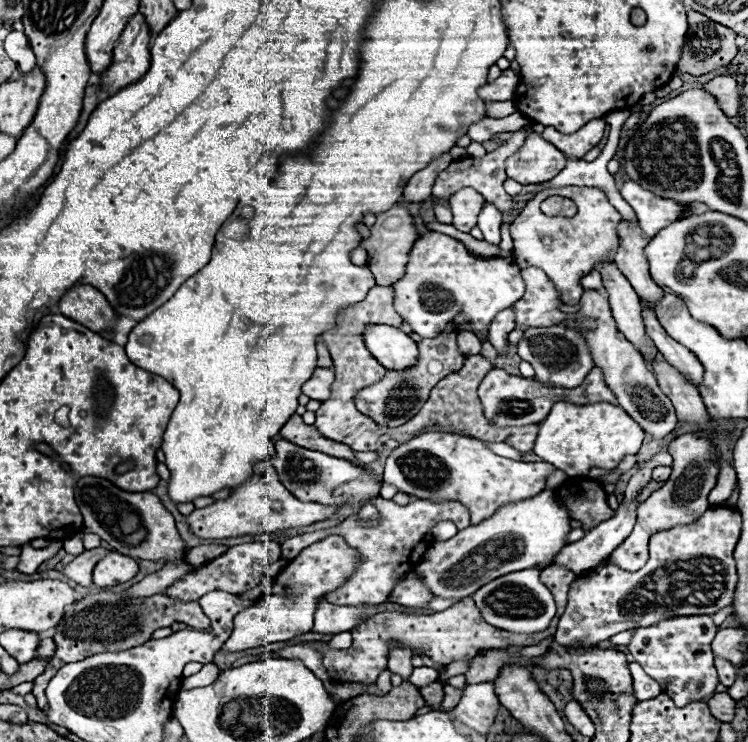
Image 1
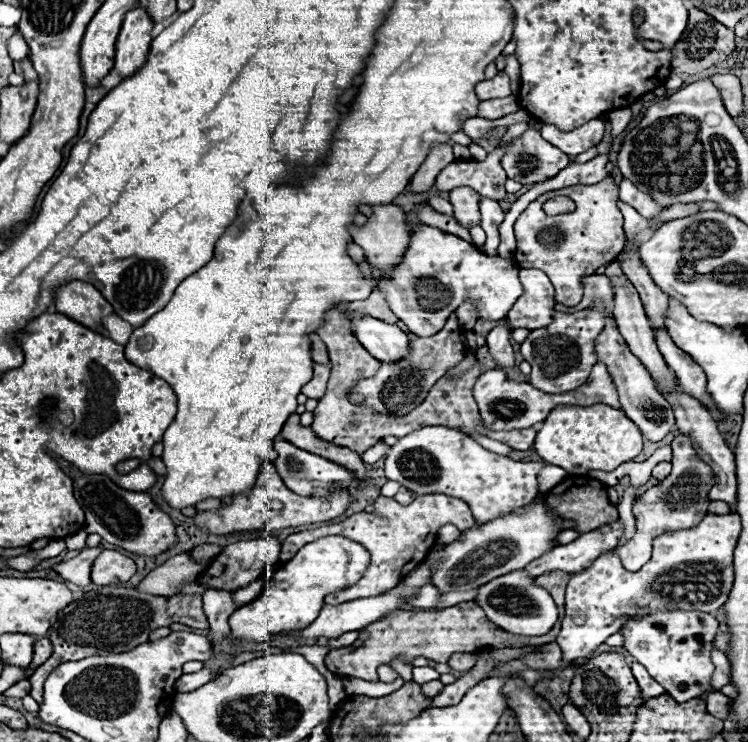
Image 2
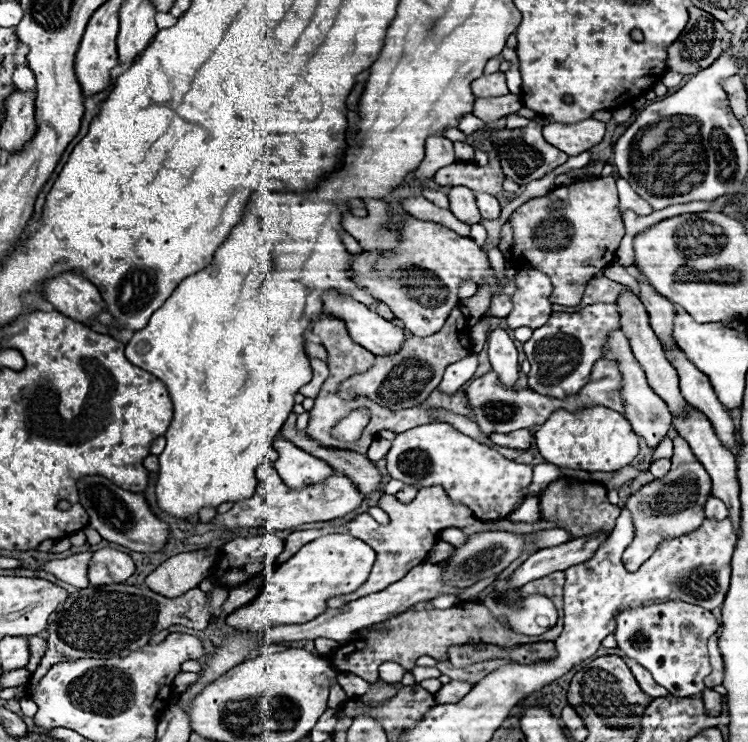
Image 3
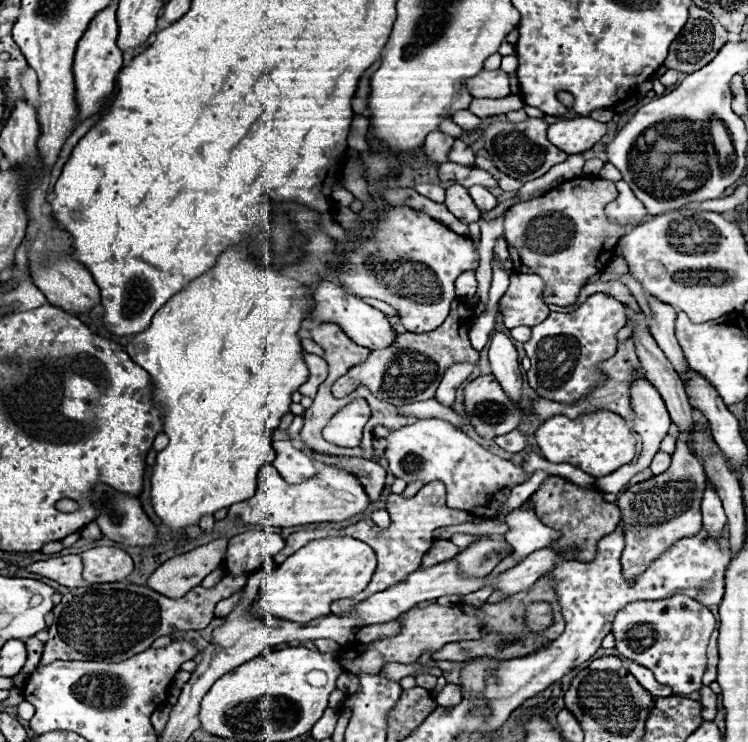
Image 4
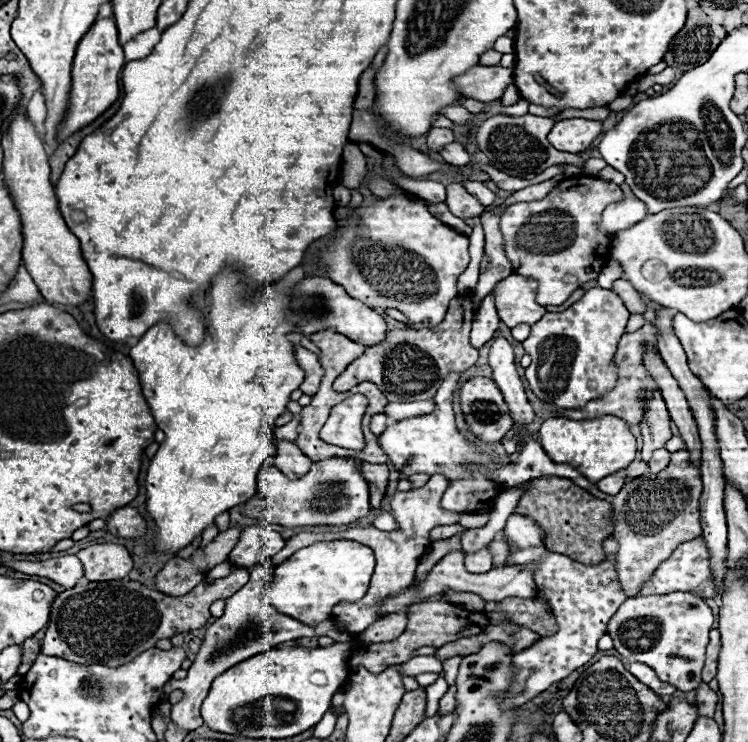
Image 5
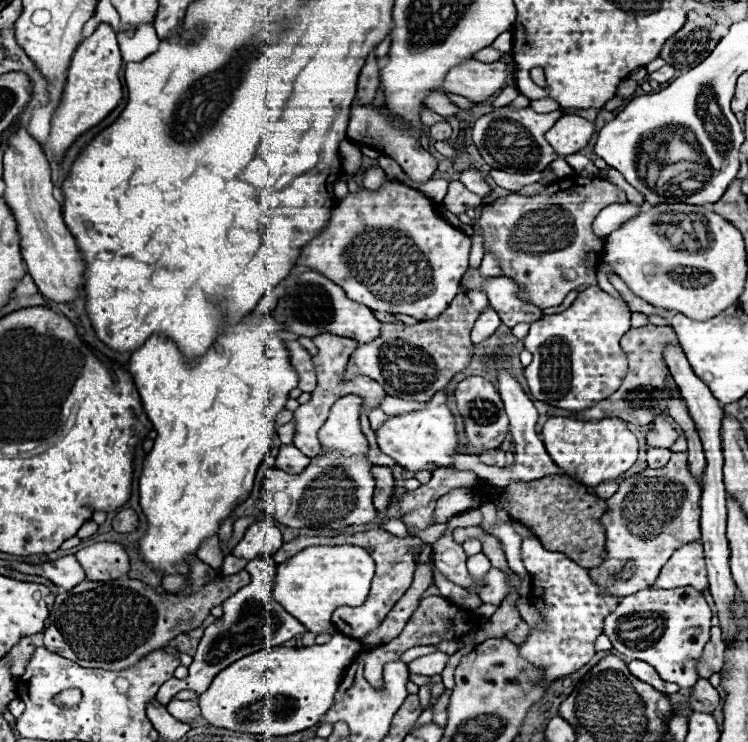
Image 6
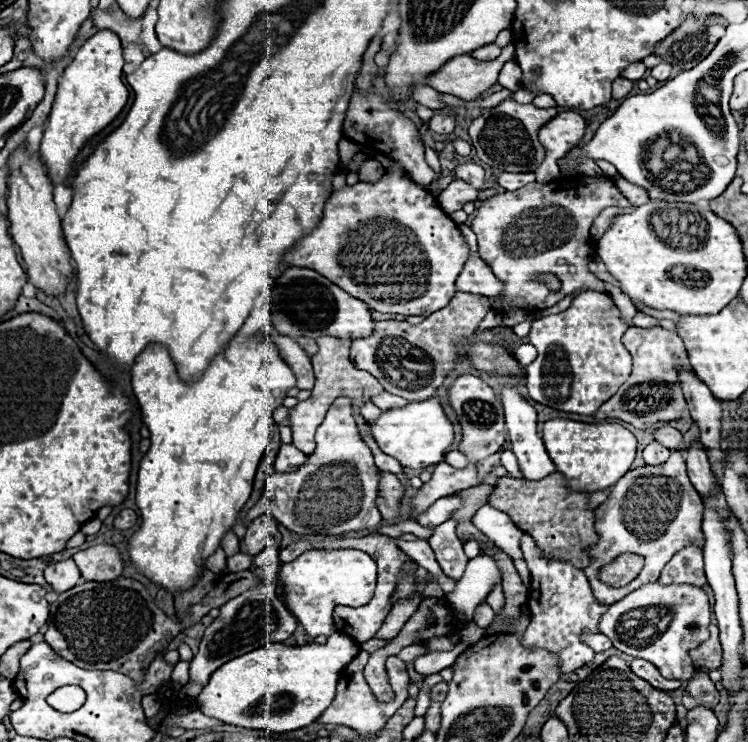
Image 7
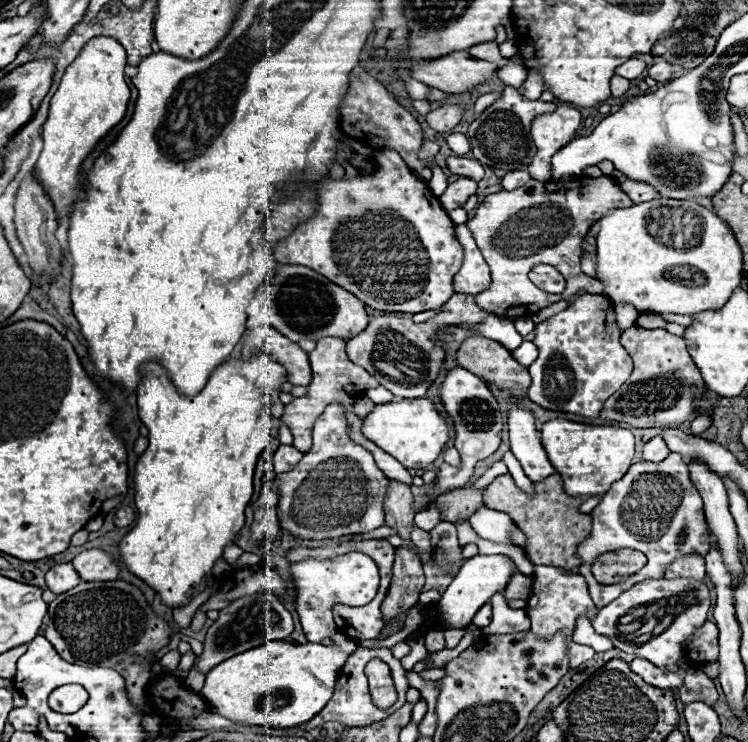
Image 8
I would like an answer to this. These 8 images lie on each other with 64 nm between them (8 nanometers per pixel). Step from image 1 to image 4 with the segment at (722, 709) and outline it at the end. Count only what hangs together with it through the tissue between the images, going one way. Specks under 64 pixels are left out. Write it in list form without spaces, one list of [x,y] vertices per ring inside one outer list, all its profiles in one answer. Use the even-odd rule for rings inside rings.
[[[708,686],[700,688],[700,704],[702,704],[702,718],[704,720],[714,720],[718,702],[716,702],[716,694]]]

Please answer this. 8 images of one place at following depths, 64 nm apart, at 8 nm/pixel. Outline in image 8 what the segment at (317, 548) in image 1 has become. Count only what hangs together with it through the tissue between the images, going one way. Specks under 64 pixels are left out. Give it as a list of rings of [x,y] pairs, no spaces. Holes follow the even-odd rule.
[[[344,554],[332,560],[304,560],[290,566],[296,584],[296,612],[300,616],[304,634],[310,642],[322,642],[336,634],[336,624],[330,608],[334,604],[346,606],[364,606],[368,604],[378,590],[378,570],[370,556],[366,554]]]

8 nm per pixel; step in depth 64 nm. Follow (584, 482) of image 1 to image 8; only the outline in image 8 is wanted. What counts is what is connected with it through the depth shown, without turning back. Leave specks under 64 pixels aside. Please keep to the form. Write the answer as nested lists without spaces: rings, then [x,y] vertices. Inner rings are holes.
[[[500,474],[494,478],[494,482],[484,490],[484,506],[492,510],[506,512],[516,526],[526,536],[526,558],[532,564],[548,564],[548,566],[560,566],[560,568],[576,568],[578,556],[574,556],[576,546],[582,538],[590,534],[590,516],[580,514],[578,506],[582,504],[582,498],[568,496],[562,488],[560,474],[552,474],[546,480],[538,482],[538,496],[528,498],[512,480],[510,474]]]

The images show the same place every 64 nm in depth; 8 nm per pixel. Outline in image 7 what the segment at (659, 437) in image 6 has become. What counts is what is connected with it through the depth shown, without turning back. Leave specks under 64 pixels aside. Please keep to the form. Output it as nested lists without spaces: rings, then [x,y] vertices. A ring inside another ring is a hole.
[[[662,426],[662,428],[658,428],[656,434],[654,434],[654,438],[656,438],[662,446],[666,446],[666,448],[670,448],[670,450],[680,450],[680,446],[684,444],[682,432],[678,432],[678,430],[672,428],[672,426]]]

